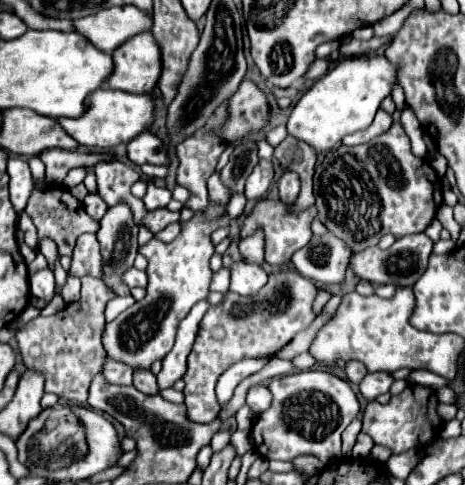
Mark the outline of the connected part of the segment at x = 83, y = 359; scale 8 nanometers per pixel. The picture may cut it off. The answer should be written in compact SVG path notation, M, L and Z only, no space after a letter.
M82 277L80 302L70 304L62 310L62 314L54 314L48 318L38 316L16 334L26 368L44 374L46 392L54 392L60 398L86 406L88 386L106 362L106 352L100 340L106 324L104 310L106 304L116 296L118 294L102 280Z

